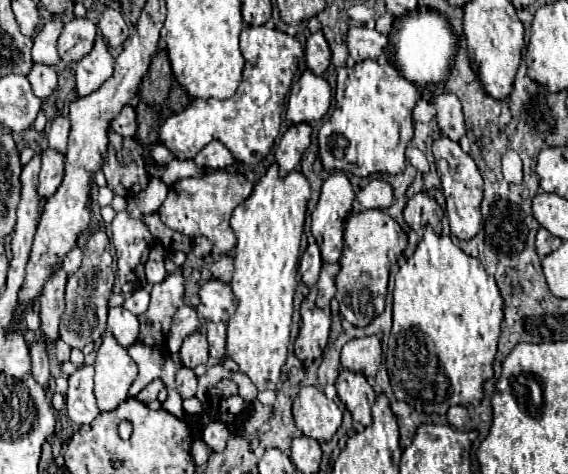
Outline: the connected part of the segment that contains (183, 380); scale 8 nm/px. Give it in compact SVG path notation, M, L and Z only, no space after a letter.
M186 367L178 369L178 373L176 373L176 389L178 389L182 399L196 395L196 383L198 383L198 377L194 375L192 369L186 369Z

